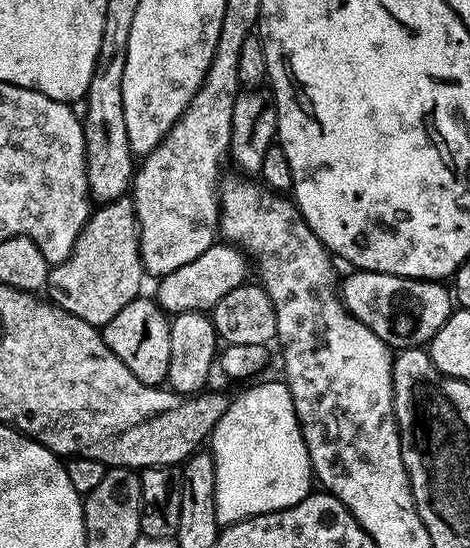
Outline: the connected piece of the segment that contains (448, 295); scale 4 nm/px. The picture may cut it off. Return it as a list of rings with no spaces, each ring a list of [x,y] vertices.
[[[377,271],[351,272],[339,280],[338,290],[344,308],[366,329],[370,329],[382,341],[393,349],[406,347],[423,348],[446,325],[454,310],[454,295],[451,290],[444,288],[440,281],[426,279],[403,279],[397,275],[387,275]]]

